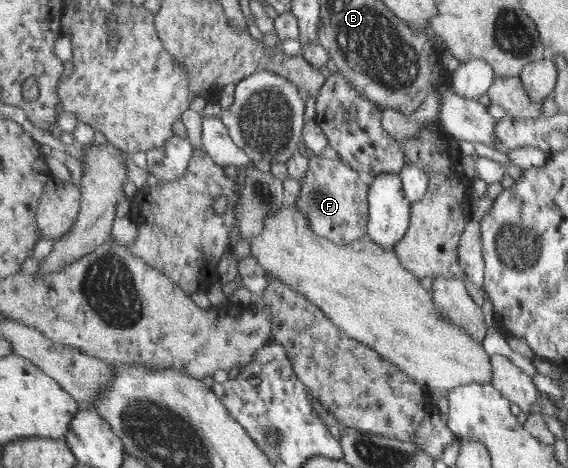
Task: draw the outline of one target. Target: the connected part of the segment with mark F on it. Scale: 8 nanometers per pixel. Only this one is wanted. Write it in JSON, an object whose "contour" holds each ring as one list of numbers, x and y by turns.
{"contour":[[310,154,309,170,300,183,300,193,295,202,301,212,307,214,311,228,319,236,341,245,357,245,359,238,367,235,367,224,370,223,370,185,363,182,358,170,331,155]]}

